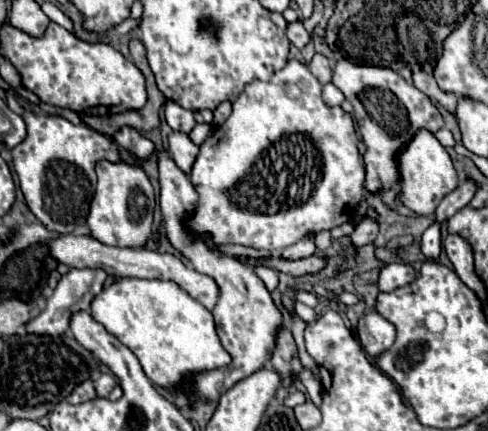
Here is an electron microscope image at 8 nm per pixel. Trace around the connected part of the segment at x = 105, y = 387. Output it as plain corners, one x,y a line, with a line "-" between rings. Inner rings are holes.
102,373
102,375
98,375
98,377
94,379
94,389
96,389
98,397
108,397
114,385
116,385
116,379
114,379
112,375
104,375
104,373

